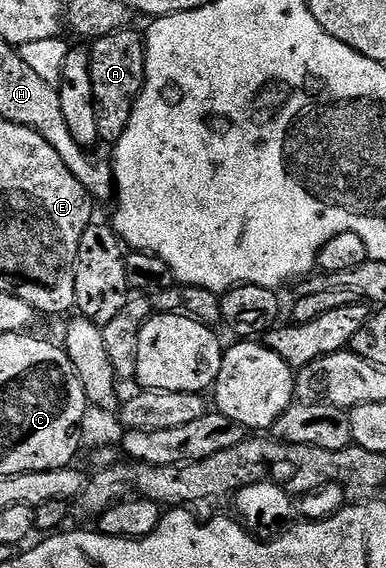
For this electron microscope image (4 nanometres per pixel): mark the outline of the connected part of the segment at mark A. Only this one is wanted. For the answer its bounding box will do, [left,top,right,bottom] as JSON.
[89,28,145,144]

